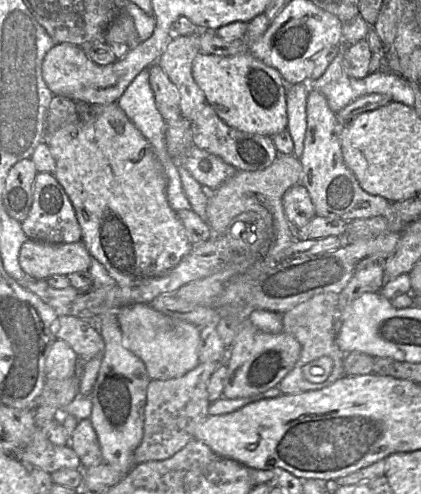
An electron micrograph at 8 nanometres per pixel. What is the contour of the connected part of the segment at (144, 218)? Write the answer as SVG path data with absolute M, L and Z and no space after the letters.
M117 102L104 105L90 105L78 103L78 120L68 124L54 132L47 132L44 140L47 142L51 154L56 162L54 175L63 186L70 198L76 212L77 220L82 231L81 241L85 244L91 257L98 260L107 270L109 275L120 286L133 286L145 279L162 275L174 268L191 250L193 244L190 242L186 229L179 219L177 212L173 210L167 200L166 188L167 178L162 164L156 157L150 143L126 116Z

